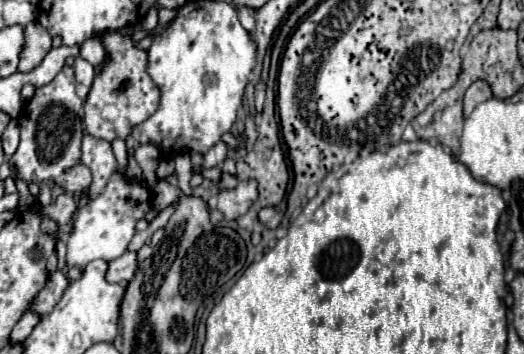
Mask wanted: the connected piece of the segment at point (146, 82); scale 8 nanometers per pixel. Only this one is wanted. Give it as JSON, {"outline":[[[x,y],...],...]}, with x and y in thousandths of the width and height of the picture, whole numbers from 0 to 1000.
{"outline":[[[237,76],[229,88],[210,88],[198,105],[191,105],[191,121],[198,127],[206,167],[195,201],[179,218],[176,251],[160,285],[164,370],[183,393],[214,398],[210,381],[218,376],[229,376],[229,393],[237,393],[237,331],[282,331],[302,302],[305,251],[290,234],[279,201],[282,150],[260,133],[252,93],[252,76]]]}

